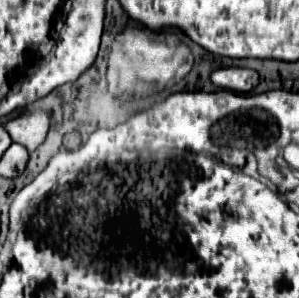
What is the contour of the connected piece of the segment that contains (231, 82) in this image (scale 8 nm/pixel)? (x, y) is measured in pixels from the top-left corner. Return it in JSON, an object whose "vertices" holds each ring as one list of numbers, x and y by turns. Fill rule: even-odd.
{"vertices":[[220,68,210,74,214,86,232,92,250,92,258,84,258,72,250,68]]}

